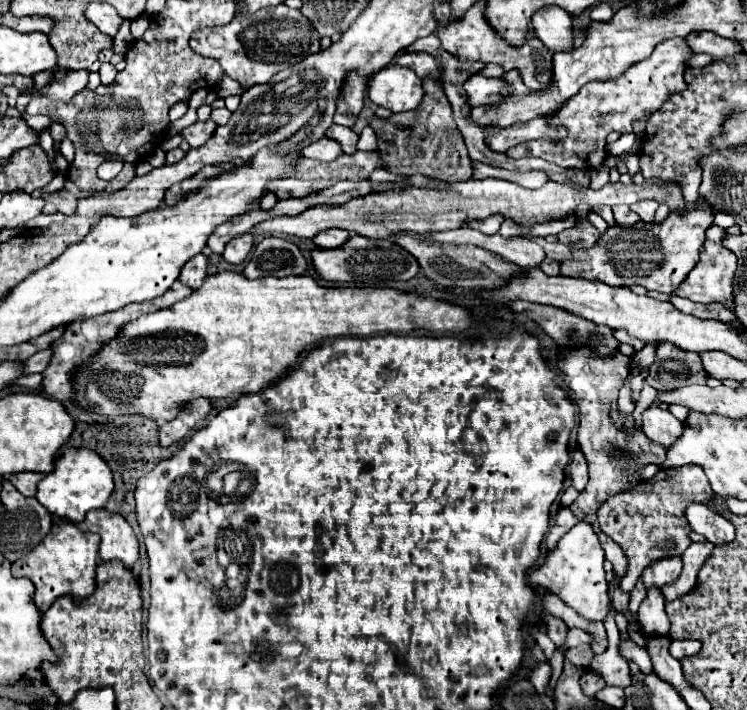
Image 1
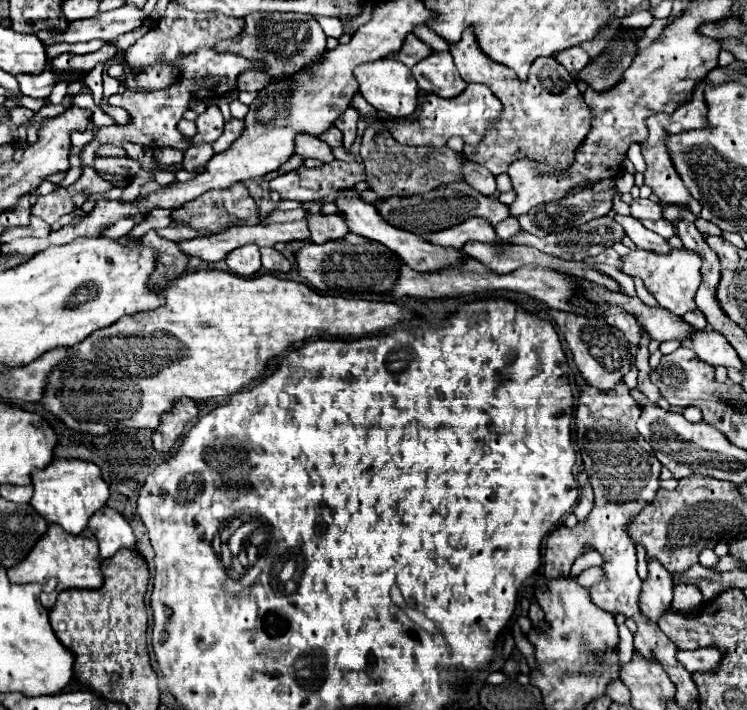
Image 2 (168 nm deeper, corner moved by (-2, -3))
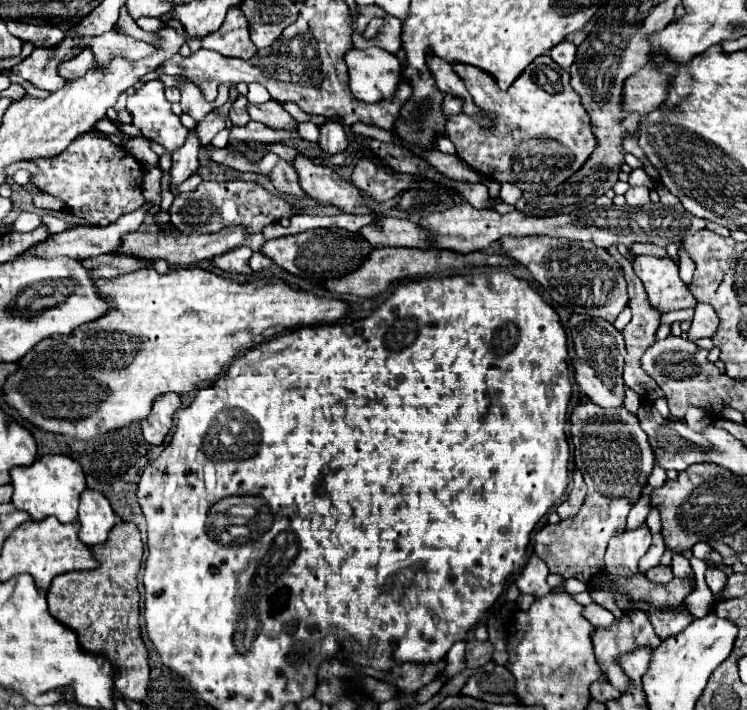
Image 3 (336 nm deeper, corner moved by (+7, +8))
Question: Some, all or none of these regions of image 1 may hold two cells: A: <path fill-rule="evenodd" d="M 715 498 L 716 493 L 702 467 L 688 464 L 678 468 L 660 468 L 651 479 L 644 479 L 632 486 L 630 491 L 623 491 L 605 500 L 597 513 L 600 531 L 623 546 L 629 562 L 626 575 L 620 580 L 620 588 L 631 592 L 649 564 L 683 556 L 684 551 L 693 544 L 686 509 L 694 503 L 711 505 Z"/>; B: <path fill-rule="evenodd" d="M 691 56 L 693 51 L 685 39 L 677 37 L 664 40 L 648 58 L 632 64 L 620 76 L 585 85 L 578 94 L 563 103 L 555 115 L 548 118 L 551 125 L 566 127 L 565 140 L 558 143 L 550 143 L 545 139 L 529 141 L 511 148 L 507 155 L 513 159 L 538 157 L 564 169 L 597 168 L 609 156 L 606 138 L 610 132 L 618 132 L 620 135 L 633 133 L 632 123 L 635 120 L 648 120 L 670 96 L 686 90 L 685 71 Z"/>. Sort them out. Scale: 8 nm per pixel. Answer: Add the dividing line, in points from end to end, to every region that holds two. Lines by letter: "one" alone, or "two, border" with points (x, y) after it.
A: one
B: one

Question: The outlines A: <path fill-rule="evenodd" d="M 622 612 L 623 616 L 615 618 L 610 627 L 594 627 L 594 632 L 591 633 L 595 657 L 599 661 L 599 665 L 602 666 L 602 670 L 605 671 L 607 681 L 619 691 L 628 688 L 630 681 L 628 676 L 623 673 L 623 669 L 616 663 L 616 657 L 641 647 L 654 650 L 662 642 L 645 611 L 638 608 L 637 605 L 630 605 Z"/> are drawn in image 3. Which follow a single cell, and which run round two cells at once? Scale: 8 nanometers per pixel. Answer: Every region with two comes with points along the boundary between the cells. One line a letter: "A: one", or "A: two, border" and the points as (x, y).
A: one

